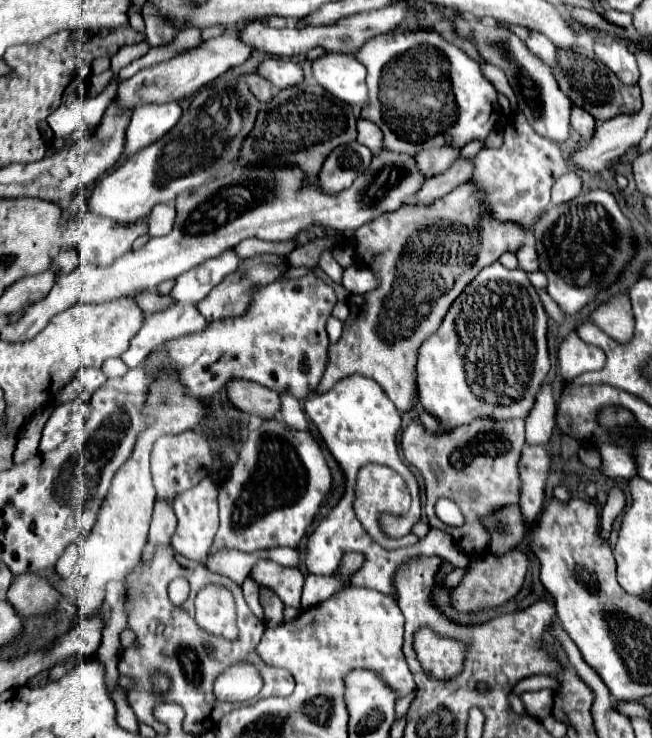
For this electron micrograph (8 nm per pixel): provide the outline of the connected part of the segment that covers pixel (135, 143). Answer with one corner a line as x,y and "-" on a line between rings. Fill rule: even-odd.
178,101
164,105
144,105
132,113
130,125
126,129
124,155
132,157
140,149
156,143
164,137
180,119
182,111

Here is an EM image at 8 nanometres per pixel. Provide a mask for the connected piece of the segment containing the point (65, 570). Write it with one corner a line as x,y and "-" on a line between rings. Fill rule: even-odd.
78,541
68,545
62,553
62,557
58,559
56,563
56,571
64,577
64,579
70,579
74,575
74,565
76,565
76,559
78,559

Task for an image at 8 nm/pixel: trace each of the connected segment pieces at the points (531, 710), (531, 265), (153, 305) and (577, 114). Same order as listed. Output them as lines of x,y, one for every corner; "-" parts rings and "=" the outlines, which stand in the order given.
551,689
524,691
522,693
522,703
526,707
526,713
538,721
542,721
551,714
553,698
554,693
=
532,243
522,245
516,251
516,257
518,257
520,269
524,269
524,271
538,271
538,257
536,257
536,249
534,249
=
138,291
134,297
144,315
160,313
160,311
172,307
172,295
162,295
158,291
=
572,103
572,117
570,117
570,125
574,131
578,131
584,139
590,139
596,119
592,115
588,115
586,109
580,109
580,105

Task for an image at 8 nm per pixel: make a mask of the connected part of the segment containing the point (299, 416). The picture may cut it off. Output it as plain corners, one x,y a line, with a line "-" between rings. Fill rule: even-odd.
280,393
280,413
276,413
276,419
278,417
296,429
308,429
308,419
300,407
300,401
290,393

